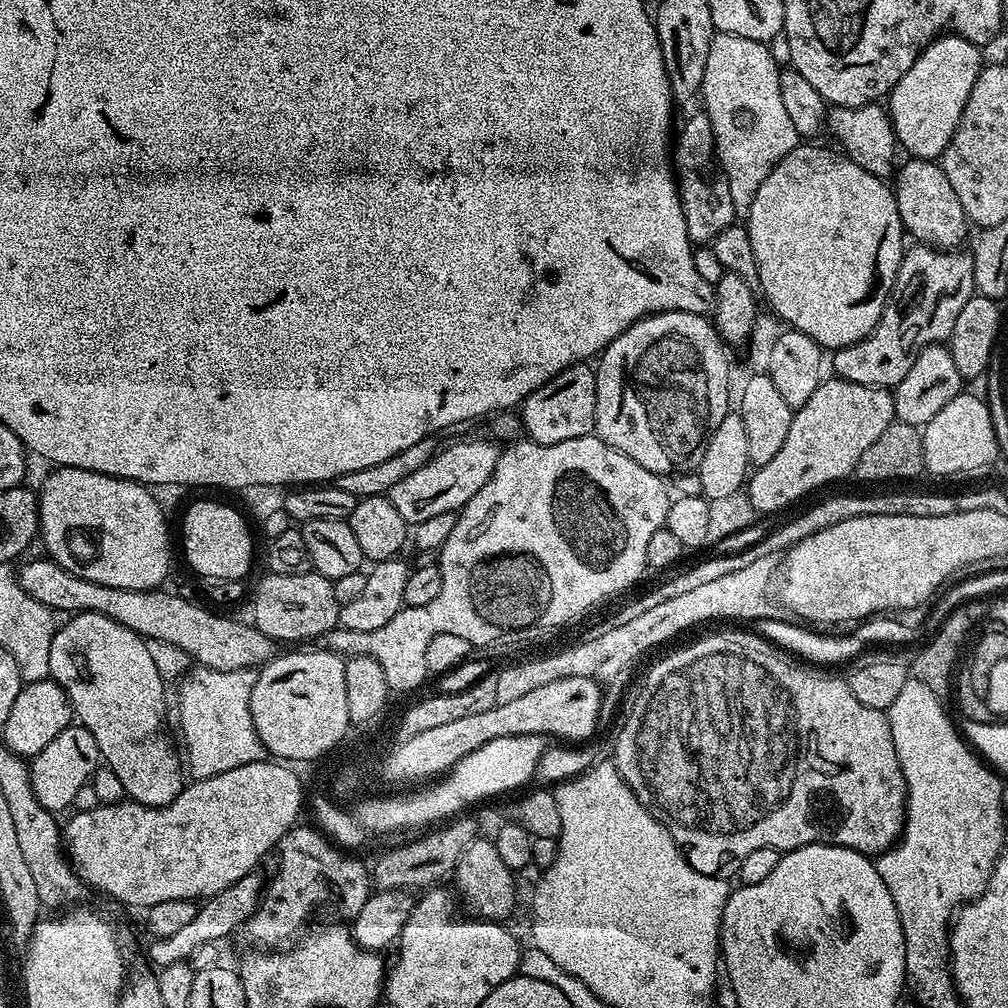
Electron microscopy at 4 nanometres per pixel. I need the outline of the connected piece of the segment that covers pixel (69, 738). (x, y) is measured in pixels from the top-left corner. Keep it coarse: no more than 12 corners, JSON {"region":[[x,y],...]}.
{"region":[[70,726],[31,757],[32,789],[60,814],[101,767],[98,742]]}

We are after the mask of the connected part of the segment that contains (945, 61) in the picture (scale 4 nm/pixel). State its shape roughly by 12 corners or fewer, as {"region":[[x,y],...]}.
{"region":[[940,34],[886,97],[896,143],[943,156],[982,67]]}

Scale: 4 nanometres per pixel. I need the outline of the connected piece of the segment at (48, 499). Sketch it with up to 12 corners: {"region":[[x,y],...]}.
{"region":[[57,467],[38,488],[58,566],[122,590],[168,576],[169,517],[138,480]]}

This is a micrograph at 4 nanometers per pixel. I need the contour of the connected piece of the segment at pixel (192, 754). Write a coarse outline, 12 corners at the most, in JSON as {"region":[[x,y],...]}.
{"region":[[196,666],[180,684],[195,779],[265,759],[257,673]]}

